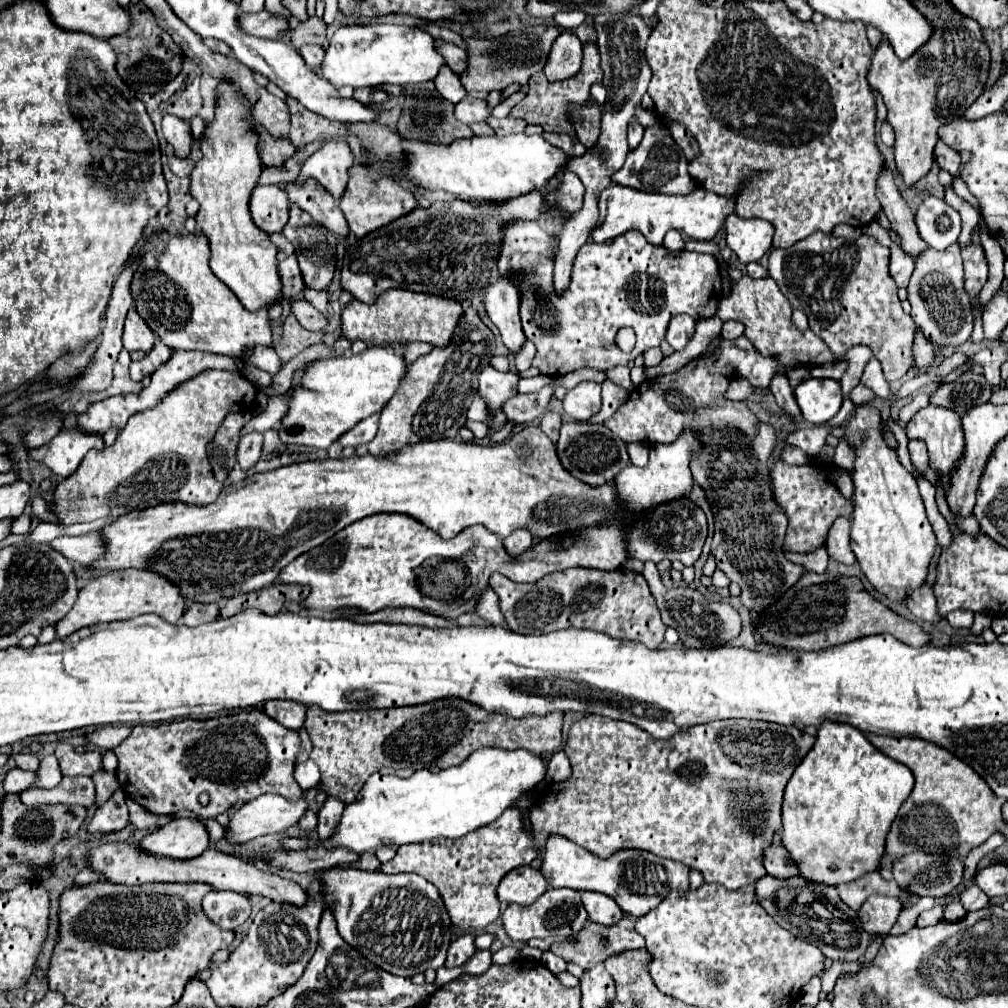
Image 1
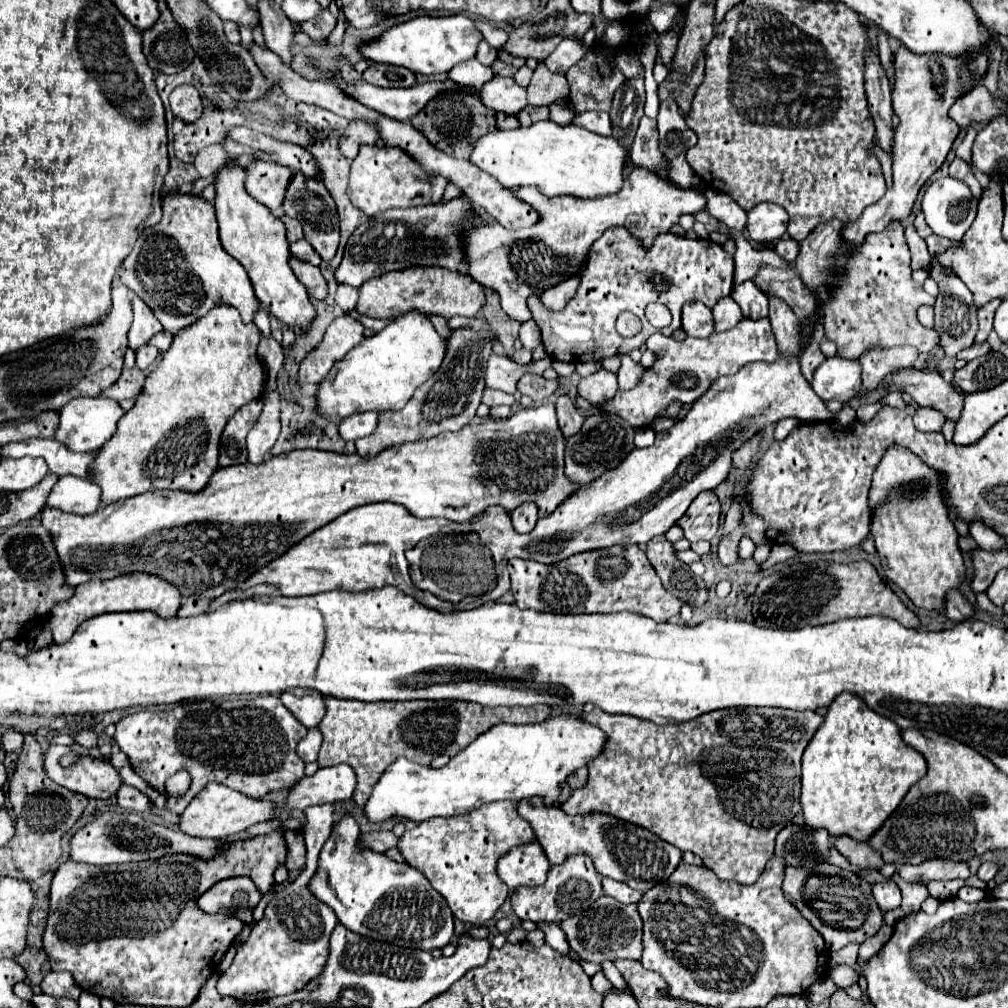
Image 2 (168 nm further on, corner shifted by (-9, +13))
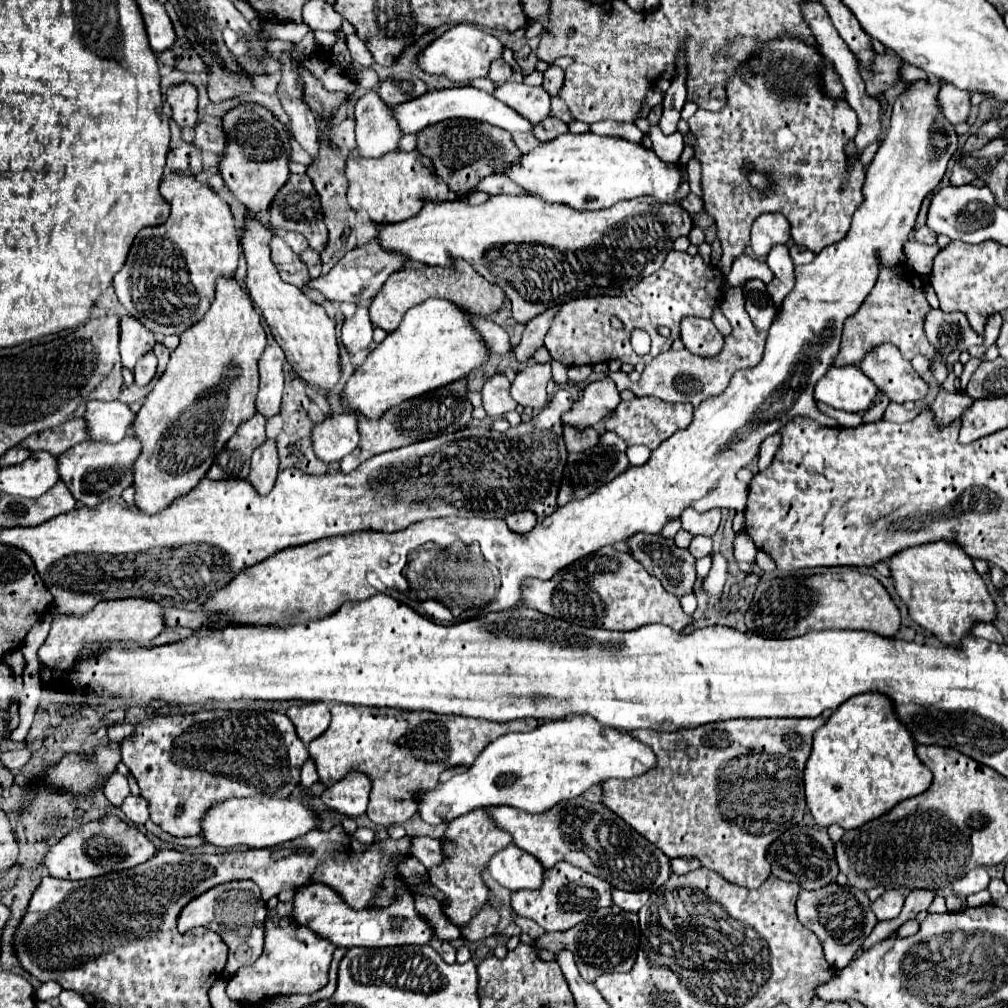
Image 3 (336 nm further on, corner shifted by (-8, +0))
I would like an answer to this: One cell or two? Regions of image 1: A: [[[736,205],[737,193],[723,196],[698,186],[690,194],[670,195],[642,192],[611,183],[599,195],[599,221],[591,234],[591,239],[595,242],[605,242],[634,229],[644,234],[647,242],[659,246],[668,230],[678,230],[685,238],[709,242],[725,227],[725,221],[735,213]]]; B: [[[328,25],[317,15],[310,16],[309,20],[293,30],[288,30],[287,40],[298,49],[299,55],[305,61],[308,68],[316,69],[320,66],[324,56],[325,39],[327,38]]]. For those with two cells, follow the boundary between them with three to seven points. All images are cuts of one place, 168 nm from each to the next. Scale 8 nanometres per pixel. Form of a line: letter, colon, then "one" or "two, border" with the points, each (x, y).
A: one
B: two, border (324, 46), (322, 44), (306, 44), (297, 48)

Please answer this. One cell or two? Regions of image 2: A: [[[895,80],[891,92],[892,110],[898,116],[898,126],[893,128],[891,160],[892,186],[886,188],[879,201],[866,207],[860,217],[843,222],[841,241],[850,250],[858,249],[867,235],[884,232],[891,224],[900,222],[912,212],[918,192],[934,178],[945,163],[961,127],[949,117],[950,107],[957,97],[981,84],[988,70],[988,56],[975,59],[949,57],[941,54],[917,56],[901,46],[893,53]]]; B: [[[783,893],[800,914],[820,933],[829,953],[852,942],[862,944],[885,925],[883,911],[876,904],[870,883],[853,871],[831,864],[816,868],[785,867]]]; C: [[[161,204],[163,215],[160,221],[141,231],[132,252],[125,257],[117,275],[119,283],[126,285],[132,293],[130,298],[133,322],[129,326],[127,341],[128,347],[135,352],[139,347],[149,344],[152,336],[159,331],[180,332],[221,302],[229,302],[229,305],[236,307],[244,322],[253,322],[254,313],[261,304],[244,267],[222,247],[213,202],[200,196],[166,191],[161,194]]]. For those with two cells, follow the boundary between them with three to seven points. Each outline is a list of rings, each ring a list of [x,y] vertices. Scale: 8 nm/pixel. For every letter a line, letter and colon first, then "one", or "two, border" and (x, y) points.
A: one
B: one
C: two, border (132, 294), (134, 293), (153, 312), (163, 329)

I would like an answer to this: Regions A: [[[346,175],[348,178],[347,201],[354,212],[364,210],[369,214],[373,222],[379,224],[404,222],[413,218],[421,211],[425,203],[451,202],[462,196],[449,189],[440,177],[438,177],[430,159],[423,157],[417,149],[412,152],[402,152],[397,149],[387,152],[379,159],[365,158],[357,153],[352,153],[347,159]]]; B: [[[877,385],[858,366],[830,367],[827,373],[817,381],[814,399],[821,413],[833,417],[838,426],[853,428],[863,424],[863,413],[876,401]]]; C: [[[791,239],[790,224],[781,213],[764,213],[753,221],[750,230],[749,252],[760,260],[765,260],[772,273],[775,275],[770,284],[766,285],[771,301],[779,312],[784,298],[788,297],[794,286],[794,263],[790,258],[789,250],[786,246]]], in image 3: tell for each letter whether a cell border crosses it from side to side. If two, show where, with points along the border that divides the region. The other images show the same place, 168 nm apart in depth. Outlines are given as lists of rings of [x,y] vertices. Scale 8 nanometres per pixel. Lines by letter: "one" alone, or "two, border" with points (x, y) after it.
A: one
B: two, border (816, 402), (822, 402), (836, 409), (862, 413)
C: two, border (785, 245), (781, 243), (776, 244), (768, 252), (765, 259)

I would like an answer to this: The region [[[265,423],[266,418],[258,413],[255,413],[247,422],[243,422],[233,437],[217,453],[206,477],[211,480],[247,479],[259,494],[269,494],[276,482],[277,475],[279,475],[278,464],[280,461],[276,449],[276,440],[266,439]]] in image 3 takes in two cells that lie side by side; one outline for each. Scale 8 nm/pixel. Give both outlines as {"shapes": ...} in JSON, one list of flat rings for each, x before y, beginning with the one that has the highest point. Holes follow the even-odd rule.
{"shapes":[[[258,413,243,422,217,453,206,477,211,480,246,479,250,471,251,455,265,442,265,423,266,418]],[[265,439,251,455,250,471,246,479,259,494,267,495,271,492,280,472,279,462,275,439]]]}

